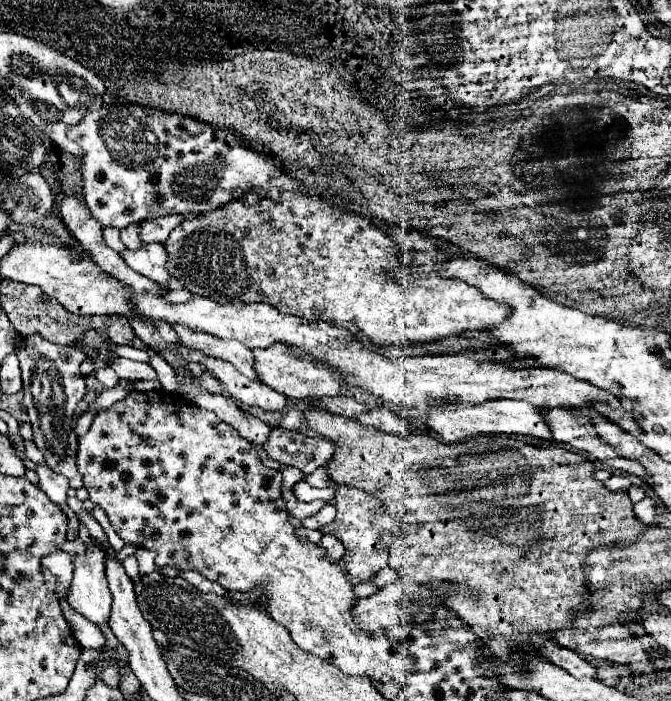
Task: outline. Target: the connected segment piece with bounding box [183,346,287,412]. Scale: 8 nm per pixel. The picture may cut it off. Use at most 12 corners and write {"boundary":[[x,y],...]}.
{"boundary":[[187,350],[227,386],[239,404],[271,412],[283,410],[287,396],[251,382],[229,362]]}

